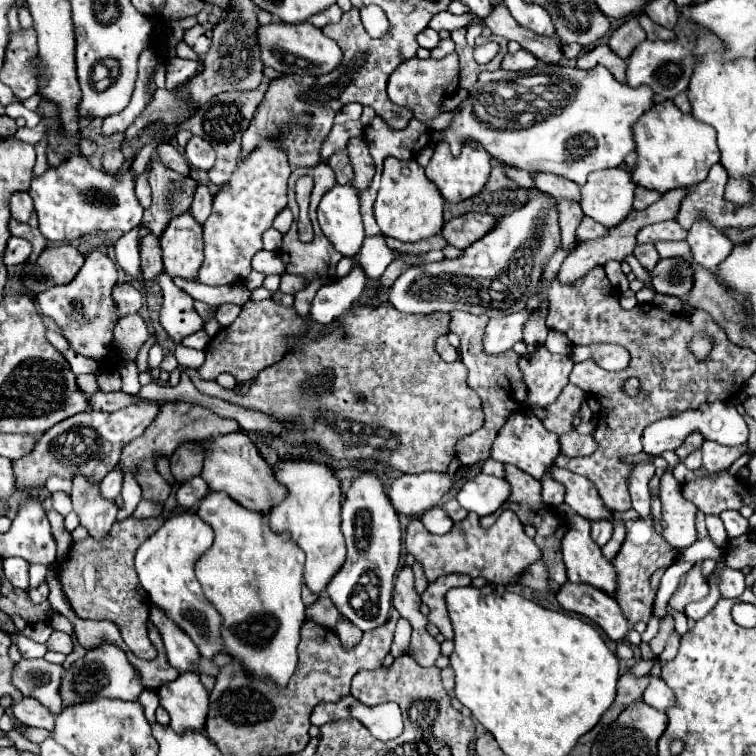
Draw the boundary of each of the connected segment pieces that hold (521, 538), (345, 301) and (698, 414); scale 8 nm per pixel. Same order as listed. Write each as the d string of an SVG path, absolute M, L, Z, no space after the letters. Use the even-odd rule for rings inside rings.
M502 511L502 515L498 517L498 521L490 527L490 529L484 529L480 527L478 523L478 515L476 513L468 513L468 517L464 521L458 521L454 523L452 531L446 533L446 535L434 535L430 531L426 531L426 527L422 525L420 519L412 519L408 529L406 529L406 549L408 553L416 559L416 563L422 565L424 569L424 575L428 579L428 583L436 581L438 577L442 575L450 575L450 573L466 573L470 577L484 577L488 579L490 583L494 585L510 585L510 583L516 583L518 577L536 561L542 559L542 551L538 549L538 545L534 543L534 539L530 539L526 533L524 533L524 525L520 523L520 519L516 517L514 511Z
M354 267L344 279L336 279L334 283L318 289L312 301L310 317L314 317L316 323L332 323L356 299L360 299L366 285L368 285L368 279L362 267Z
M708 403L704 407L692 409L692 411L684 411L676 417L668 417L668 419L660 419L658 423L652 423L644 429L642 433L642 445L644 445L644 453L648 455L660 455L662 451L668 449L678 449L682 445L682 441L688 437L688 433L700 431L706 439L712 439L720 445L740 445L746 443L748 439L748 425L744 421L744 417L736 411L736 407L732 403Z

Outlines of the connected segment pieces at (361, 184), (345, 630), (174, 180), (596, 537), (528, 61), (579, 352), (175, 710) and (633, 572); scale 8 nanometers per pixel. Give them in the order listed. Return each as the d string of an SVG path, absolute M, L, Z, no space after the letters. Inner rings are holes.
M354 137L348 141L348 155L350 155L352 167L354 167L354 175L356 175L350 185L358 191L364 191L364 187L368 187L368 183L372 181L372 175L376 171L374 171L374 163L372 163L368 145L364 143L362 137Z
M340 619L336 623L334 631L336 631L336 635L340 637L340 641L346 649L354 647L354 639L356 639L356 643L360 643L360 639L362 639L362 631L358 627L354 627L350 621L344 621L344 619Z
M156 155L150 161L148 183L152 189L152 205L144 211L142 225L146 225L156 239L160 239L170 219L190 209L198 183L192 177L182 177L180 173L164 167Z
M598 521L592 523L592 541L598 547L604 547L612 537L612 521Z
M520 49L518 53L508 53L502 61L502 69L508 69L508 71L532 71L536 67L538 59L528 53L526 49Z
M596 343L596 345L576 345L572 347L572 353L570 353L572 361L574 363L580 363L580 361L594 361L598 363L602 369L608 369L608 371L622 371L628 361L630 361L630 353L620 347L620 345L614 345L614 343Z
M180 675L176 681L160 687L158 695L160 705L170 715L170 727L176 733L204 733L204 723L208 715L208 691L200 683L198 675Z
M636 518L626 521L626 539L622 543L620 553L612 561L618 571L618 605L622 607L624 615L628 617L629 623L634 626L638 621L648 623L652 617L652 603L656 597L656 589L650 585L650 577L658 569L666 569L676 561L676 553L670 551L670 545L660 537L660 533L654 527L654 521Z

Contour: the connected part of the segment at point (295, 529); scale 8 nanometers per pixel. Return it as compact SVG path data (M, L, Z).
M286 457L280 459L274 467L276 481L286 487L288 497L274 505L268 513L272 531L290 531L294 541L306 553L304 565L304 581L312 593L320 593L326 589L328 581L336 575L336 571L344 565L346 545L340 529L340 507L342 507L342 489L340 479L334 471L308 457Z

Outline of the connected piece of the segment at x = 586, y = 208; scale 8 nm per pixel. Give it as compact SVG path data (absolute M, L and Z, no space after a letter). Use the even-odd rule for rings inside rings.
M620 167L604 169L604 171L594 171L588 175L586 185L582 185L582 211L594 219L596 223L602 223L606 229L612 229L620 225L626 215L632 211L632 201L634 201L634 189L636 185L630 179L629 169Z

